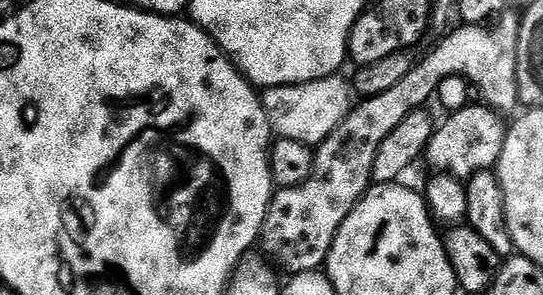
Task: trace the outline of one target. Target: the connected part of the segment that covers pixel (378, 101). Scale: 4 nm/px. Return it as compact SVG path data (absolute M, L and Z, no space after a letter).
M506 16L494 26L459 26L424 60L420 59L411 72L397 82L397 86L385 90L385 94L360 99L352 107L333 134L314 149L315 168L310 178L295 188L280 188L272 195L261 233L262 255L272 265L283 267L287 274L314 272L326 265L337 230L345 218L349 218L367 189L372 187L377 146L381 146L397 126L401 126L410 112L420 111L426 105L423 103L436 95L440 82L445 78L465 77L468 85L479 91L478 99L499 114L520 107L517 82L519 20Z

